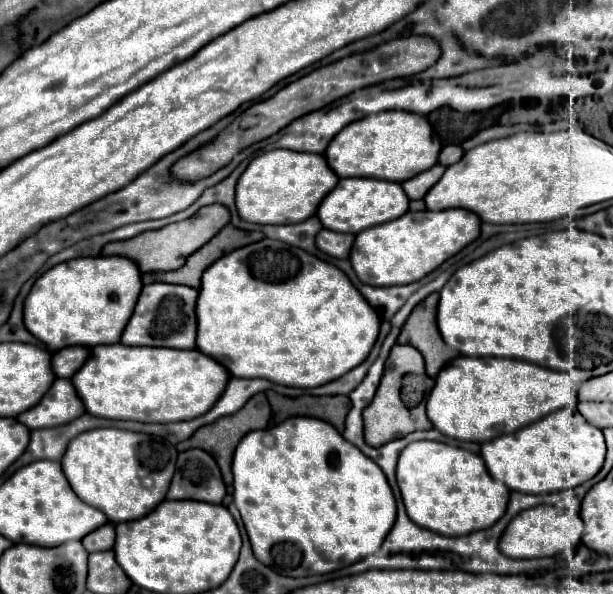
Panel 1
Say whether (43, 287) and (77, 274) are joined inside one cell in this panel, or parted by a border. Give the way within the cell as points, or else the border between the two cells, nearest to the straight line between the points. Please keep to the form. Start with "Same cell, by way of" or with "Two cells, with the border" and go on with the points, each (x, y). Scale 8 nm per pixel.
Same cell, by way of (57, 275)

